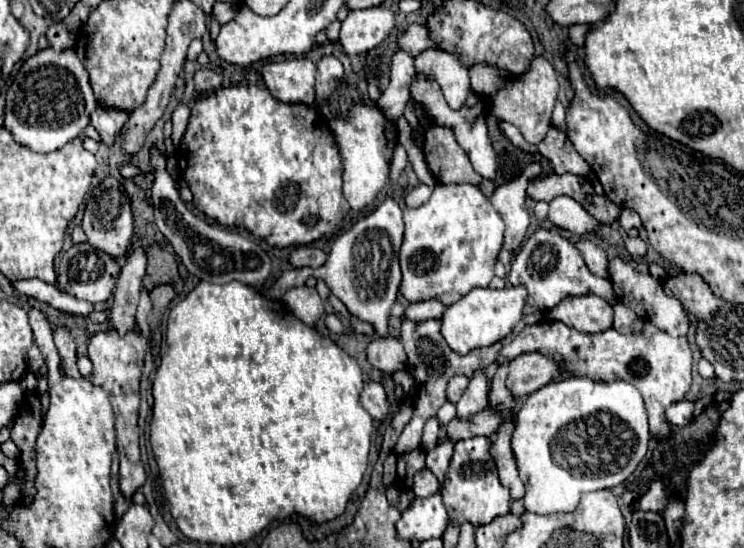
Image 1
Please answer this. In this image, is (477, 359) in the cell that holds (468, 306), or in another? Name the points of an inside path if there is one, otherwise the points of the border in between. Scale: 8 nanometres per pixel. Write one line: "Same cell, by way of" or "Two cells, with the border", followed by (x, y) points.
Two cells, with the border (440, 319), (440, 332), (442, 336), (446, 339), (447, 345), (458, 354), (466, 355), (476, 348), (491, 346), (499, 341), (504, 342)

